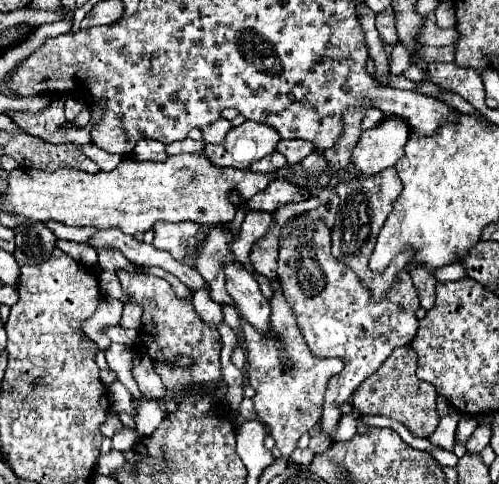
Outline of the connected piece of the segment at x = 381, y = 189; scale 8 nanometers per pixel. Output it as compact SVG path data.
M387 168L375 176L357 176L355 180L347 182L347 184L337 184L335 186L335 192L339 194L341 202L339 202L339 210L337 210L337 218L335 218L335 226L333 226L333 232L331 232L331 254L337 262L343 262L347 264L359 278L359 282L371 292L371 298L377 302L377 300L383 300L383 296L387 294L387 290L391 288L391 284L395 282L395 276L407 268L407 252L403 252L403 256L395 258L387 272L375 276L367 262L369 262L369 256L373 252L373 246L375 246L375 240L377 240L377 234L379 230L383 228L387 216L391 214L391 206L395 202L395 198L399 196L401 192L401 180L397 176L397 172L393 168Z

